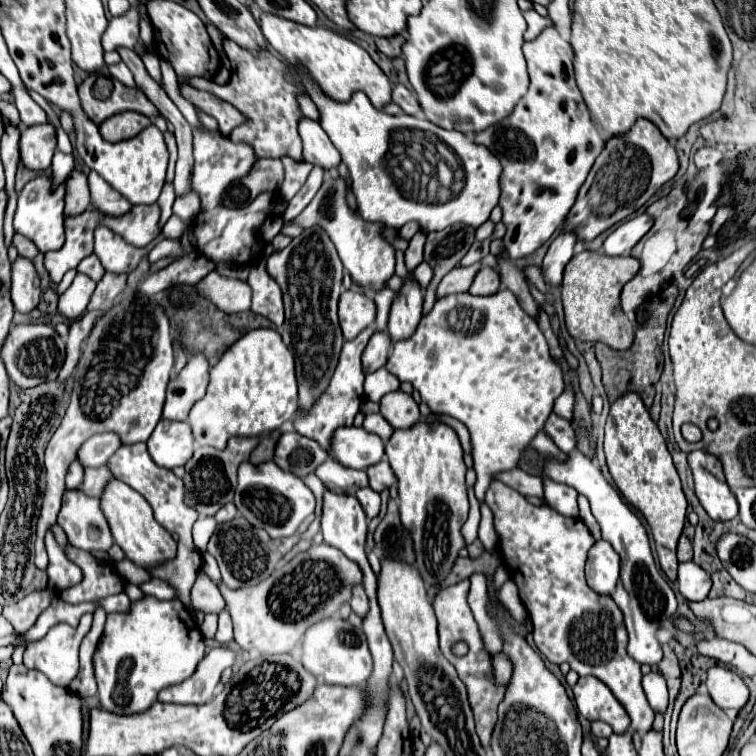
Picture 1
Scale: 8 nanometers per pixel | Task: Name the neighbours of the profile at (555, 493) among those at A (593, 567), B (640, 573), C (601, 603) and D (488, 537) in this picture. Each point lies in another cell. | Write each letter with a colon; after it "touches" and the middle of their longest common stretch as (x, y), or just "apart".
A: apart
B: touches (561, 483)
C: touches (560, 513)
D: apart

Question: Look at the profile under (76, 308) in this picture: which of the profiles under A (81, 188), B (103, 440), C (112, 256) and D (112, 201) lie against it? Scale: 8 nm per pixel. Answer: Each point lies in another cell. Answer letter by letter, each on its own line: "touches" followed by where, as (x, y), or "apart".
A: apart
B: apart
C: apart
D: apart

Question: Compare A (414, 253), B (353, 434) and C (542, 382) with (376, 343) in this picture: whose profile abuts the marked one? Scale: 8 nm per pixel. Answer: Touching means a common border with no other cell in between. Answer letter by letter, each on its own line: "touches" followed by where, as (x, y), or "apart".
A: apart
B: apart
C: touches (388, 355)

